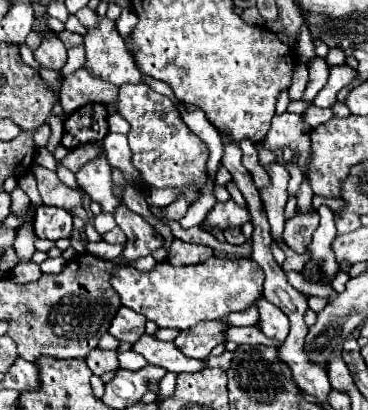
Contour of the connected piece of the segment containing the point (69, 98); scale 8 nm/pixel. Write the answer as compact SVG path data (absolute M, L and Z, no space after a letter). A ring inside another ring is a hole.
M82 67L62 79L60 105L68 115L88 103L104 103L106 107L116 107L116 95L116 85L102 81L100 77L92 75L86 67Z

